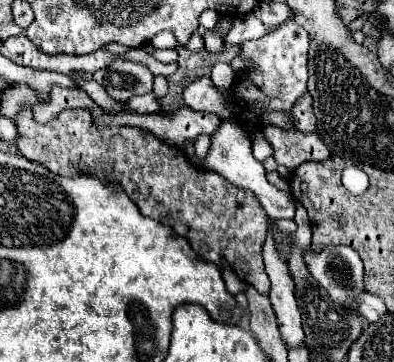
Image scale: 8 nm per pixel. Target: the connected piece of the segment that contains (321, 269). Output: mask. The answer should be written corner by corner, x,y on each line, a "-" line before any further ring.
337,245
337,247
323,249
321,253
313,253
311,249
307,249
305,261
307,261
307,267
309,267
311,275
319,281
321,287
325,287
329,291
331,299
337,301
339,305
345,305
345,307
351,309
353,299
363,291
363,263
361,263
361,257
351,247

